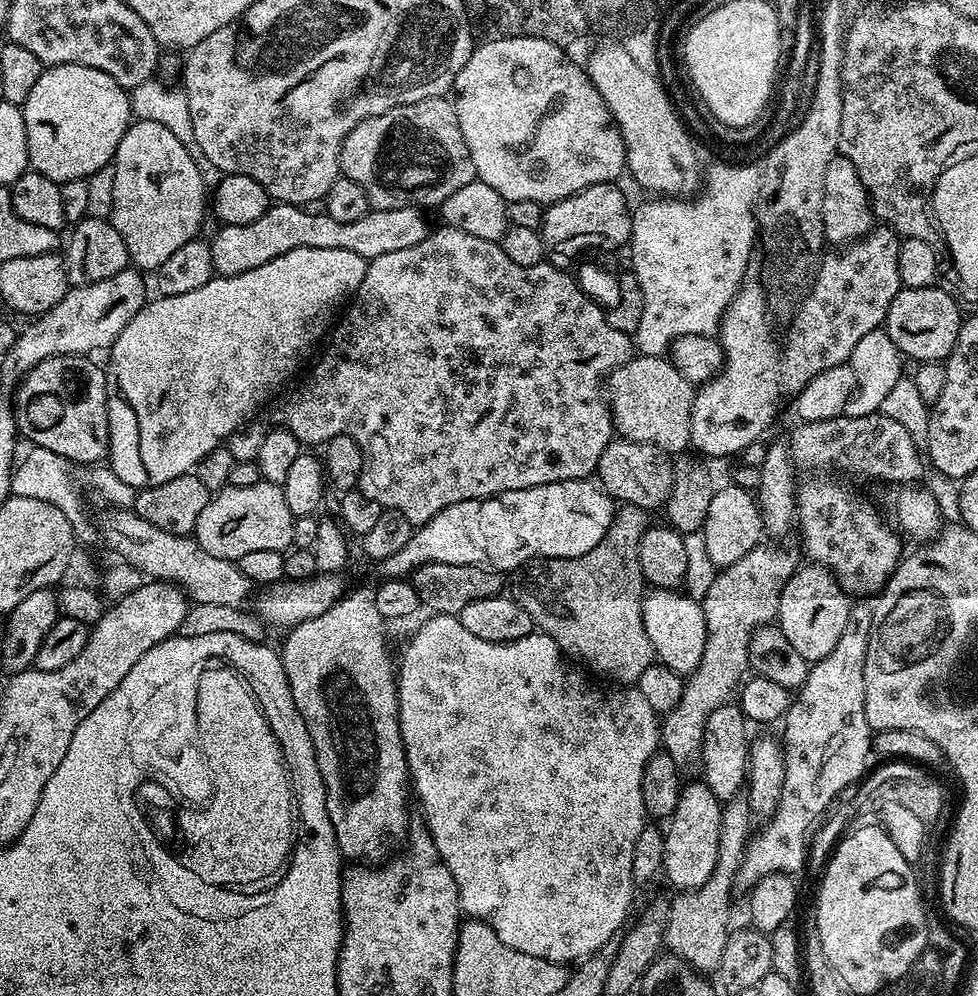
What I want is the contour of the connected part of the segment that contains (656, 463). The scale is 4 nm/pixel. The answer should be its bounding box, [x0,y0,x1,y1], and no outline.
[595,438,674,510]

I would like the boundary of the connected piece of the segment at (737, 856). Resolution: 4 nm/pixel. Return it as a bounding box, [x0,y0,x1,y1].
[664,798,754,974]

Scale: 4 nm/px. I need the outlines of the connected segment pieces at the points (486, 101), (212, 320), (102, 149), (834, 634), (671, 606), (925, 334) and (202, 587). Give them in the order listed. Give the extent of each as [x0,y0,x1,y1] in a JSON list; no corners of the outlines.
[[454,35,626,206],[106,248,368,490],[24,64,130,182],[778,562,852,662],[642,588,706,677],[883,287,962,362],[98,506,254,606]]

